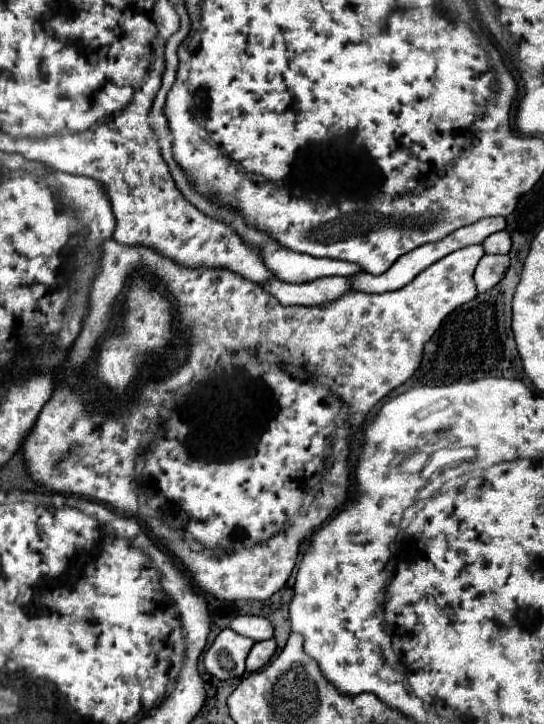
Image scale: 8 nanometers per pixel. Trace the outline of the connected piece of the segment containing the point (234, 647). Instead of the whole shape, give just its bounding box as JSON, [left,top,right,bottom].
[202,628,254,680]

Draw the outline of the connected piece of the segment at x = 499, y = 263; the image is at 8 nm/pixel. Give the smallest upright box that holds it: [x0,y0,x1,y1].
[474,254,510,292]

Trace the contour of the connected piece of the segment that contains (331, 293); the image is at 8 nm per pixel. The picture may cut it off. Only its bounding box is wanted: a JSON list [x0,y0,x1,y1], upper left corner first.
[262,276,352,306]

